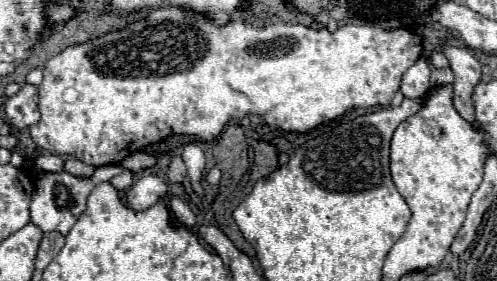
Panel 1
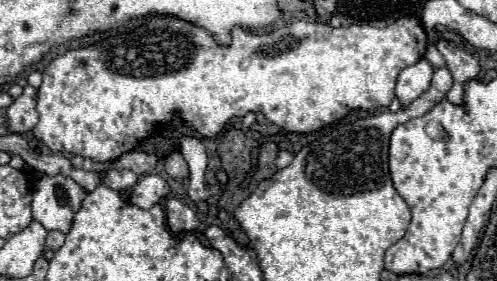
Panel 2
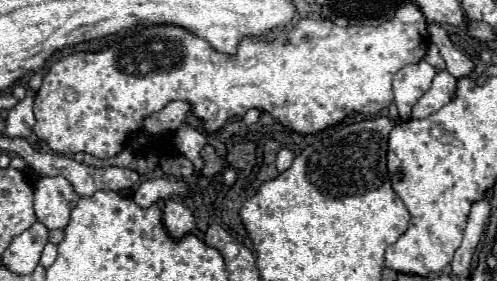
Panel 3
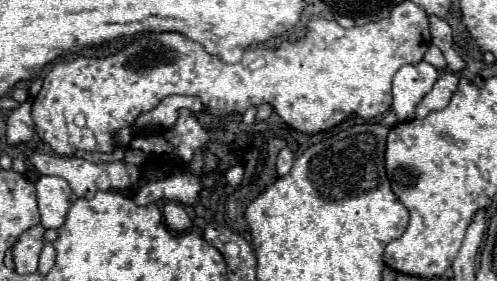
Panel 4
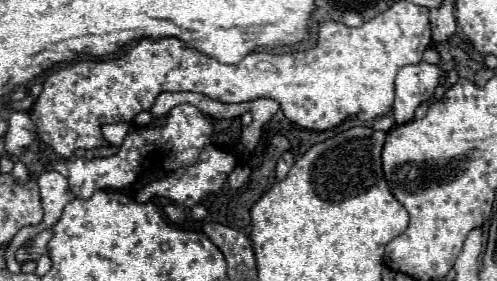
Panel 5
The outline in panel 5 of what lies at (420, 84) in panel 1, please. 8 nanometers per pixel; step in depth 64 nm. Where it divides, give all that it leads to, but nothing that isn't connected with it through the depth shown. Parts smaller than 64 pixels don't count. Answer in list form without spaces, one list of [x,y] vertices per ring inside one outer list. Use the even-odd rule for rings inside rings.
[[[412,64],[400,68],[396,76],[396,100],[394,100],[394,120],[396,124],[410,122],[418,104],[432,98],[436,86],[446,74],[442,74],[436,64]]]

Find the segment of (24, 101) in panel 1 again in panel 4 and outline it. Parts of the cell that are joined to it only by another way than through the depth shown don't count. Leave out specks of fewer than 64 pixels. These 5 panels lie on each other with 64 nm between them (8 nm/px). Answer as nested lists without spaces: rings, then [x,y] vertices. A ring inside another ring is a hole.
[[[24,102],[8,116],[6,140],[8,144],[16,146],[16,144],[26,144],[32,136],[34,136],[34,122],[30,116],[30,102]]]

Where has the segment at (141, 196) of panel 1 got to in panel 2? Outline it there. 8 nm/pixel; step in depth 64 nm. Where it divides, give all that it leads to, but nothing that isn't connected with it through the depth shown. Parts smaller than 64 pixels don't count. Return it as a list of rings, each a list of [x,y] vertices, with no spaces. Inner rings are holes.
[[[148,174],[148,176],[140,178],[140,182],[134,186],[134,190],[130,194],[130,202],[140,206],[140,208],[152,208],[168,192],[170,192],[170,186],[168,186],[168,182],[162,176]]]

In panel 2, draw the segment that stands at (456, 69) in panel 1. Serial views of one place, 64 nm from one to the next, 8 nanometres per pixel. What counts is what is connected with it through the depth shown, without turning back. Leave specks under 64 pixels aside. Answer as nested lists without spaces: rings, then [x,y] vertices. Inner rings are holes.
[[[442,38],[436,42],[436,48],[438,48],[440,54],[444,56],[444,60],[446,60],[446,64],[448,64],[448,70],[450,70],[450,74],[452,74],[452,78],[454,78],[454,86],[452,86],[452,90],[448,92],[446,98],[448,98],[452,104],[462,104],[462,102],[464,102],[464,100],[462,100],[462,98],[464,98],[464,82],[476,78],[478,72],[480,72],[478,60],[476,60],[474,56],[470,56],[468,52],[464,52],[464,50],[452,46],[452,44],[448,44],[448,42],[442,40]]]

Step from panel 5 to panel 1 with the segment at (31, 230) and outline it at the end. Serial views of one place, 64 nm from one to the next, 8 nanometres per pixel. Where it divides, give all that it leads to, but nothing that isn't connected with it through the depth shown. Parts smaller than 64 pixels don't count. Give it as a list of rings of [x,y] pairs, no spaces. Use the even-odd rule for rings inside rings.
[[[100,166],[96,168],[94,176],[90,178],[78,178],[78,176],[72,176],[68,172],[58,172],[58,174],[44,174],[40,180],[38,180],[38,186],[36,186],[36,192],[32,196],[32,202],[30,202],[30,218],[32,222],[42,228],[44,232],[60,232],[60,234],[66,234],[74,222],[78,220],[78,216],[86,210],[86,198],[88,194],[92,192],[92,188],[100,182],[108,182],[112,176],[120,174],[124,168],[122,166]]]

